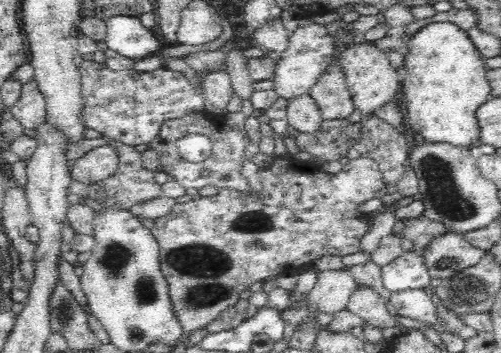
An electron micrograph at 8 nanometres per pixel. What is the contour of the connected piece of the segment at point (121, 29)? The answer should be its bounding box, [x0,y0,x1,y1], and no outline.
[104,17,164,61]

